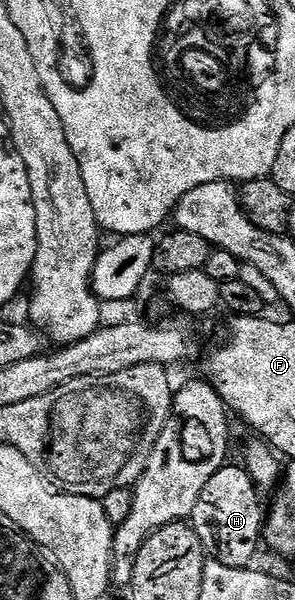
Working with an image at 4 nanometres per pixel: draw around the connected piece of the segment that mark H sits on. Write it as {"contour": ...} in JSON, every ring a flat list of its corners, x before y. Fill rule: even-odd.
{"contour":[[227,465,212,473,212,481,204,485,192,516,194,532,200,537,209,558,233,567,250,567,253,564,258,546,261,548,264,543,264,507,262,511,261,498,263,496,258,485,245,466]]}

